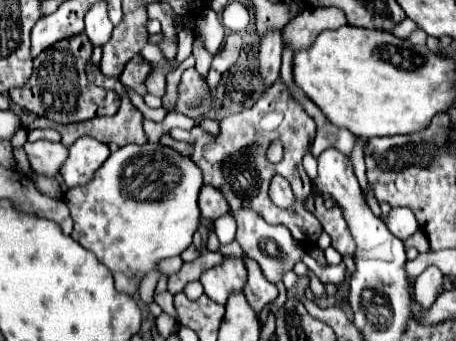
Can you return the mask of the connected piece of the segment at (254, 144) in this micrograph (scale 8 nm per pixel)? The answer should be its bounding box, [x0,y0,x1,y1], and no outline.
[170,79,322,247]

